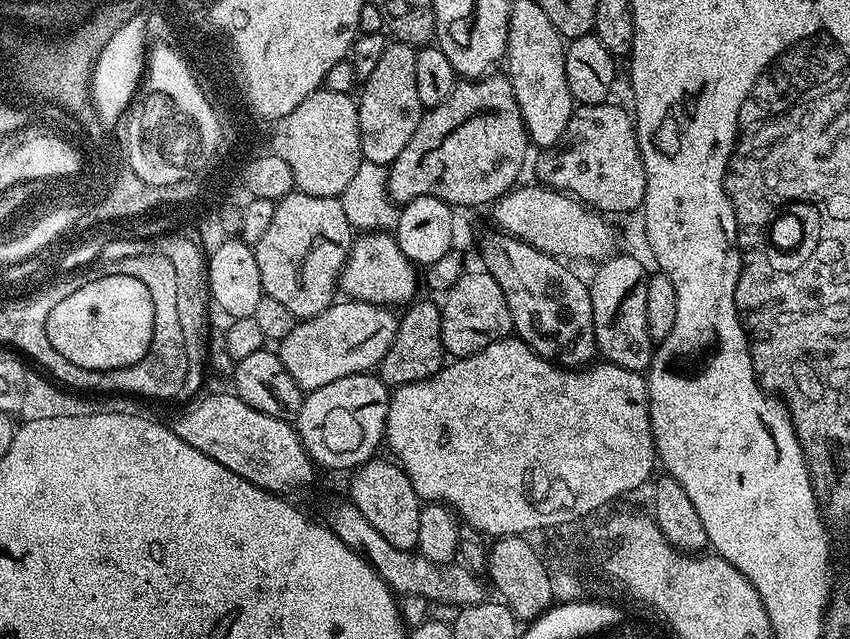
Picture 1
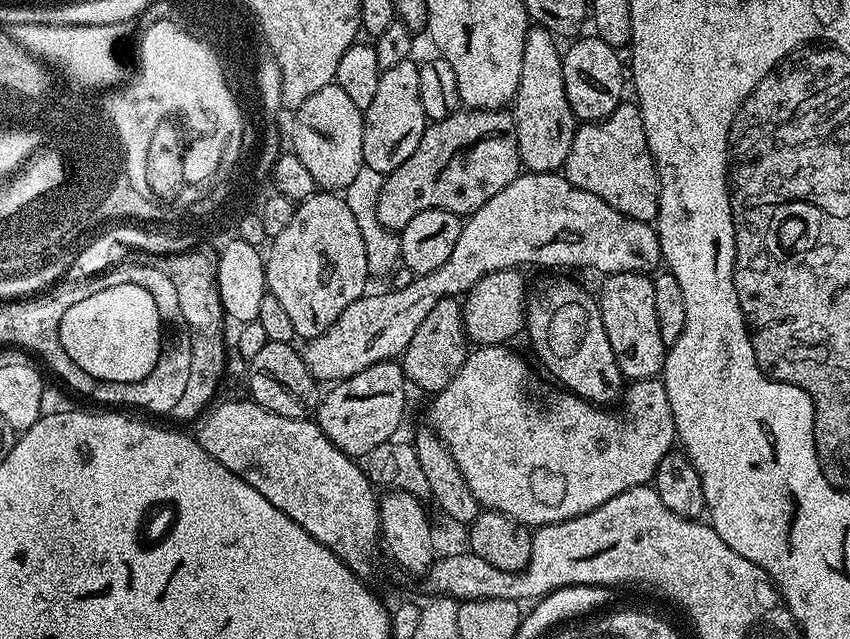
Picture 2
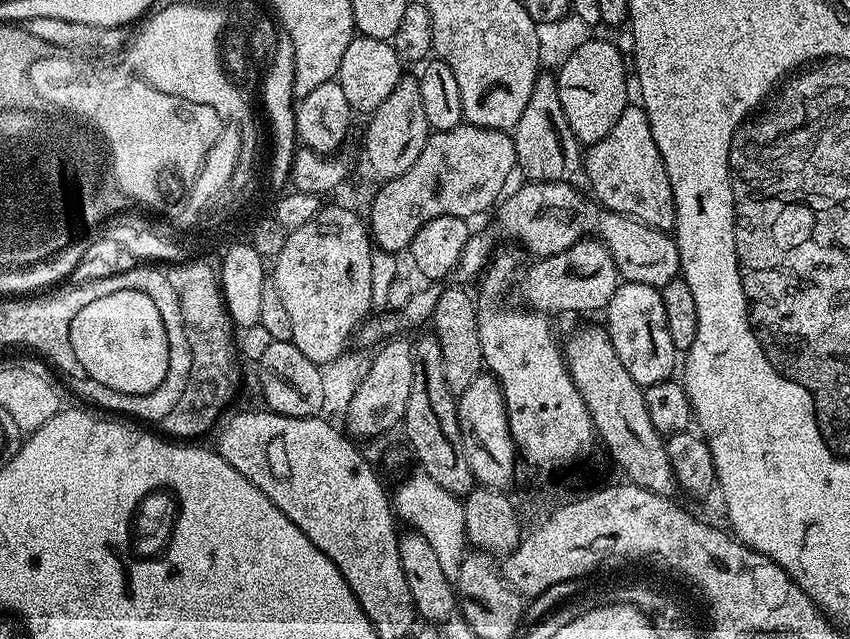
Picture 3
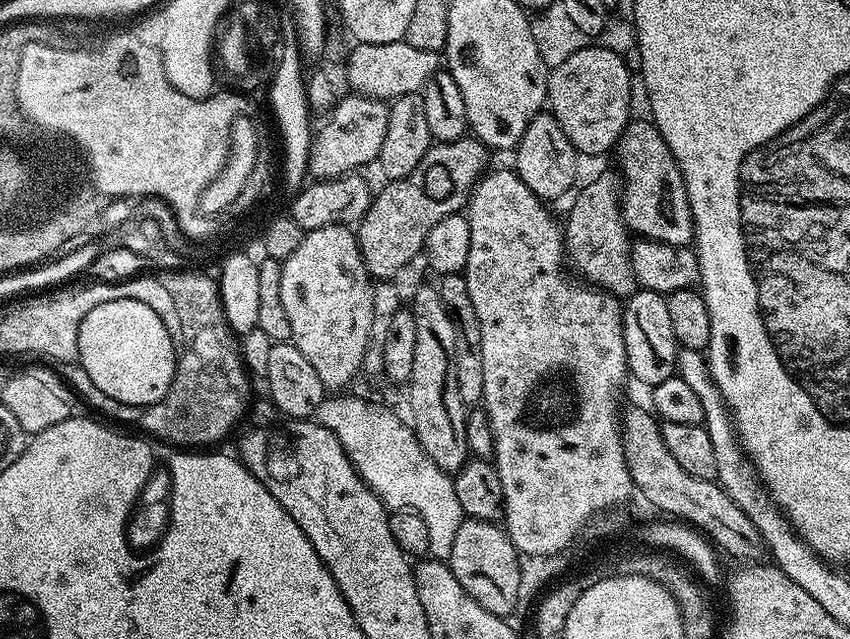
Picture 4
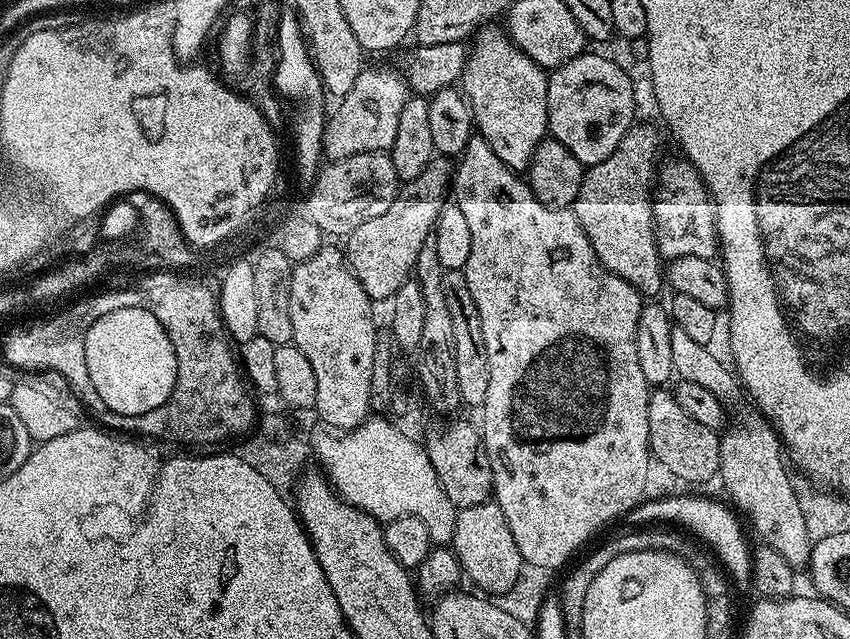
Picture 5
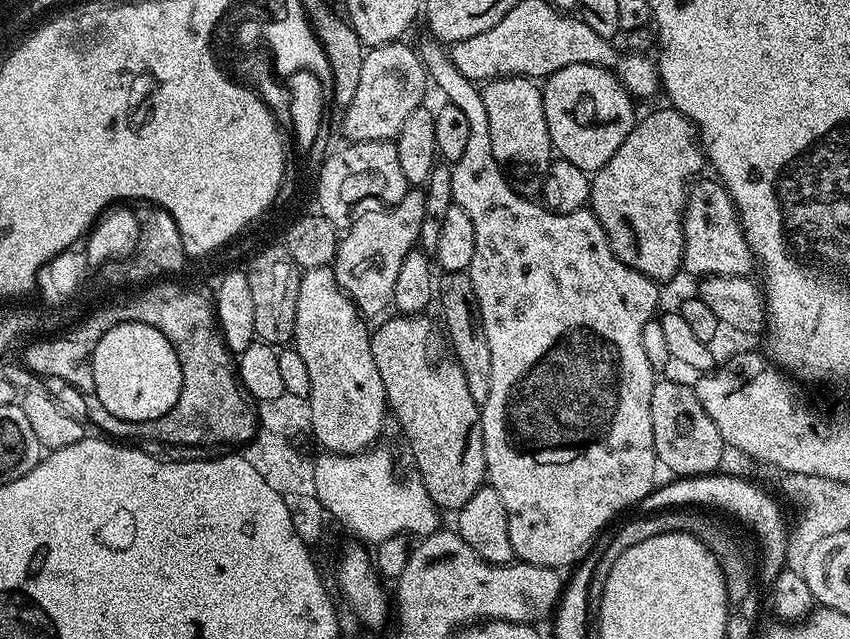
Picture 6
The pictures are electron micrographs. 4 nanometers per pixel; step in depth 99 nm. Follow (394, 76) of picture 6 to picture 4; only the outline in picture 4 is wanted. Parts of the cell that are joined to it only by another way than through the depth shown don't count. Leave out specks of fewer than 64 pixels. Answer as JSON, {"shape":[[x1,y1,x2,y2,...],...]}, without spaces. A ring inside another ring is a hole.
{"shape":[[348,94,348,97,337,99,332,108,329,120,315,129,312,145,309,150,308,171,316,180,337,180,340,176,347,176,357,170,364,170,367,164,375,165,380,158,382,141,386,138,386,122,388,121,389,105,374,97]]}

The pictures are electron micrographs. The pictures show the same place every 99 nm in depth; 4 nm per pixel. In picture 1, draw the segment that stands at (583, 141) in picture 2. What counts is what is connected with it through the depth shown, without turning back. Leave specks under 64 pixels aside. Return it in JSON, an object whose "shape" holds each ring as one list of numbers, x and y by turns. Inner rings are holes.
{"shape":[[585,104,572,113,570,122,562,138,553,148,545,148,536,160,535,179,546,188,566,192,576,197,581,204,596,209,601,214,608,212,632,212,641,207,646,194,646,170,644,159,640,157,640,147,636,141,634,116,620,104]]}

